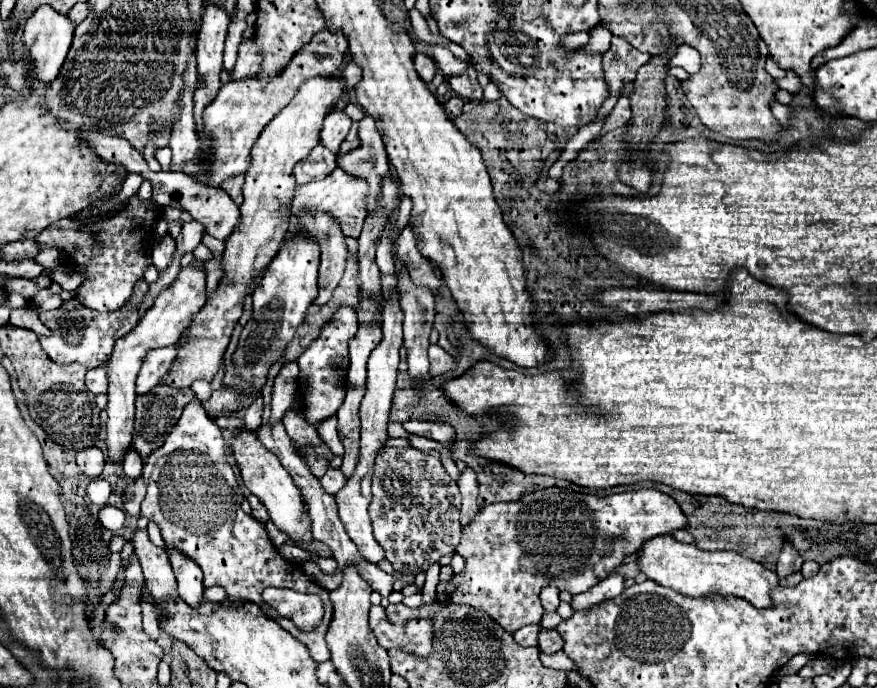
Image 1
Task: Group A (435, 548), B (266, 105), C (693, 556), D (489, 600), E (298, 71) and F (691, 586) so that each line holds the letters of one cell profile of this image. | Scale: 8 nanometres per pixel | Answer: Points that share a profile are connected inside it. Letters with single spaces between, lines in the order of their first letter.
A
B E
C F
D

